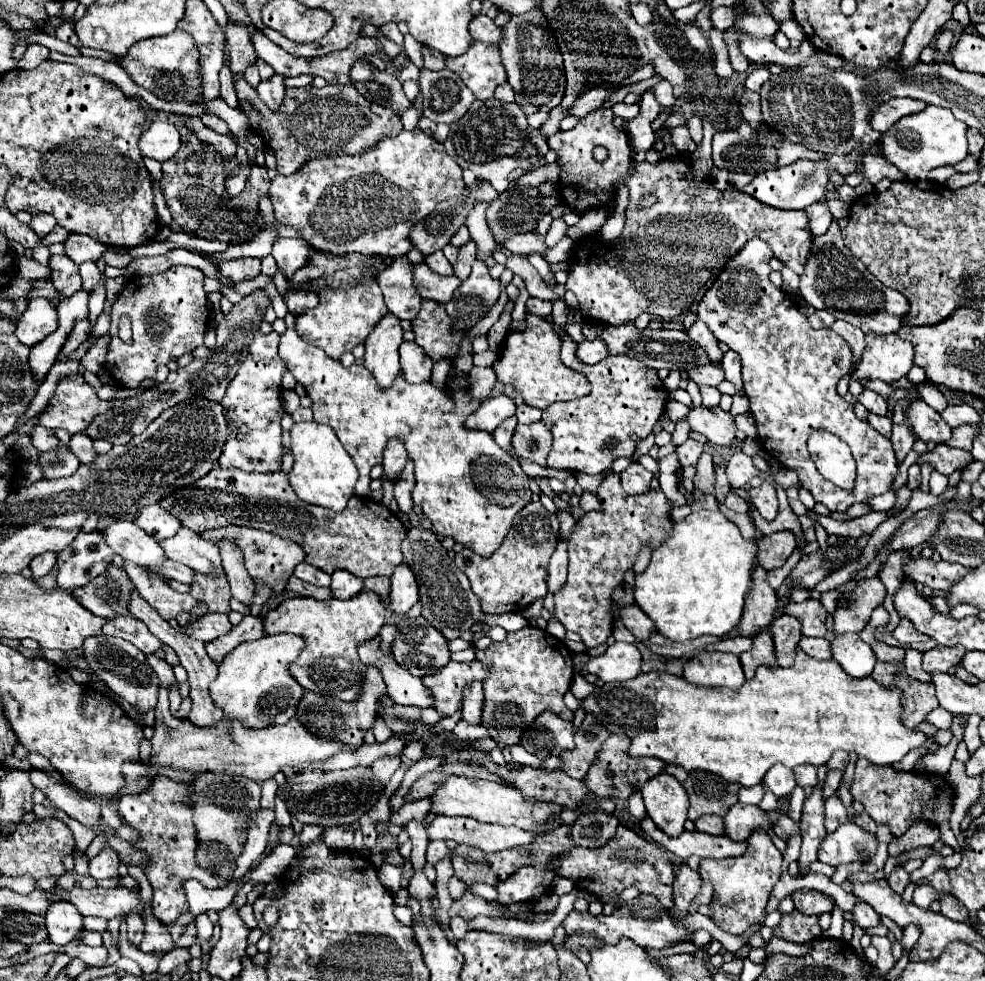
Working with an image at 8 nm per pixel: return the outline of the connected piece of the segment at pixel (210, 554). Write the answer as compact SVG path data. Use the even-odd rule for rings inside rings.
M179 529L177 535L159 541L159 545L169 559L183 563L197 573L223 573L217 545L201 539L191 529Z

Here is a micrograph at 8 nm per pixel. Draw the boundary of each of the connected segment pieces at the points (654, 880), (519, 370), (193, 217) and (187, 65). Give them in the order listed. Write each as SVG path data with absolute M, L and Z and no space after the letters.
M619 825L617 835L601 849L585 849L575 847L569 855L563 855L553 861L555 871L575 883L575 887L609 897L611 903L617 903L617 895L629 887L635 885L641 893L653 893L663 907L673 907L673 879L675 879L675 865L671 861L671 855L655 845L653 841L643 839L635 831Z
M529 313L527 329L509 333L501 357L493 363L497 381L515 387L521 393L525 405L537 407L541 411L555 401L571 401L583 397L585 393L589 393L591 385L581 373L573 373L573 369L567 369L561 363L559 349L561 349L561 341L555 335L551 323L547 323L543 317Z
M187 135L181 143L183 143L183 149L179 149L173 159L169 159L169 161L163 163L163 177L159 181L161 191L165 195L165 201L167 201L167 209L173 215L173 221L185 233L191 233L195 237L209 239L209 241L215 239L215 241L221 241L221 243L239 243L237 241L237 233L239 231L247 233L247 237L251 239L253 237L251 217L253 217L255 211L259 211L259 197L267 195L267 189L269 189L267 169L265 167L253 167L251 179L247 181L247 189L241 195L231 197L227 193L227 189L225 189L225 177L223 177L223 173L227 173L227 169L229 169L229 173L237 171L237 167L239 167L237 159L233 159L233 161L221 161L219 153L209 151L207 147L201 145L201 151L205 155L201 159L203 165L197 169L195 175L191 175L185 169L185 161L197 149L199 139L193 137L193 135Z
M177 29L165 37L151 37L149 41L137 41L123 59L125 73L141 87L155 93L165 101L201 101L201 67L199 51L189 33Z

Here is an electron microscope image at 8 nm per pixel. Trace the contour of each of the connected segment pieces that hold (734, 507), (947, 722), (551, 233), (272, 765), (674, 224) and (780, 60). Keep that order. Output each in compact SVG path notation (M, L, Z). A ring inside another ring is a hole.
M729 493L729 495L727 495L727 499L725 499L725 507L731 509L731 511L737 511L737 513L747 513L747 509L749 509L747 501L745 501L743 497L735 495L735 493Z
M937 707L937 709L933 709L933 711L925 717L925 723L935 725L937 729L949 729L949 727L951 727L951 719L953 719L953 713Z
M554 219L545 237L546 245L549 248L554 247L565 236L567 228L567 224L562 219Z
M147 655L147 661L155 669L161 689L159 689L159 703L155 707L155 733L151 737L151 769L145 769L145 765L127 761L123 765L125 773L125 789L121 789L123 795L137 795L143 791L149 791L153 785L153 779L159 775L161 767L171 767L177 771L191 771L191 773L237 773L245 775L257 783L263 783L271 779L277 771L281 771L283 765L289 765L293 769L301 769L301 763L305 761L323 761L339 751L343 751L343 745L337 741L321 739L311 735L297 719L291 719L285 725L271 725L267 729L245 729L241 723L229 723L223 719L217 727L197 727L187 719L175 719L169 711L169 685L173 683L175 675L173 669L159 659L157 655ZM227 727L233 727L233 733L227 731Z
M597 109L589 115L581 117L579 123L569 131L559 131L551 137L547 137L547 145L557 153L557 165L561 167L559 177L559 193L567 207L571 207L573 213L583 215L589 209L603 207L609 215L615 211L615 191L625 185L629 189L629 207L625 211L625 229L617 237L613 245L601 245L599 239L583 239L577 243L577 249L573 251L573 267L569 271L569 279L565 283L565 289L573 291L579 301L579 313L587 321L601 321L605 325L625 325L633 323L641 313L649 313L657 319L671 321L681 313L691 311L701 297L709 291L709 285L715 283L719 273L725 269L725 263L733 253L741 251L745 241L759 237L763 239L771 251L773 257L779 259L785 267L793 269L797 275L803 273L805 261L811 251L811 233L809 233L809 219L805 211L781 211L773 209L769 205L759 203L757 199L727 187L725 191L715 189L709 183L709 177L703 179L699 187L695 187L695 175L691 169L691 157L667 157L659 159L657 163L635 163L631 159L631 145L627 131L615 129L613 123L613 111L611 109ZM597 145L605 145L609 151L607 161L597 163L593 159L593 149ZM653 191L657 195L657 203L647 209L637 209L639 199ZM637 243L641 243L641 253L637 251Z
M741 33L741 51L753 61L755 67L799 67L814 54L815 47L805 38L801 41L799 51L783 51L773 43L773 39L753 39L751 35Z

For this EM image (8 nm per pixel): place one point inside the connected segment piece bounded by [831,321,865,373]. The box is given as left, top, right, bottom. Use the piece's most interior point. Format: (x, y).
(853, 336)

